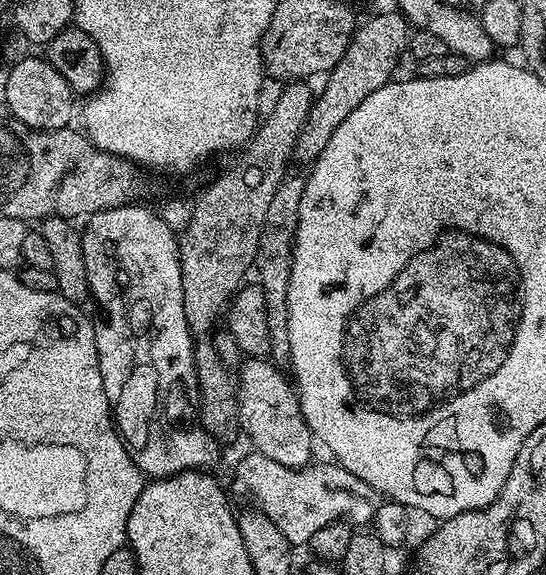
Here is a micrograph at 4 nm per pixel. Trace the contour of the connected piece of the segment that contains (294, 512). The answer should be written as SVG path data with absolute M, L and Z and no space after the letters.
M252 451L251 496L264 508L264 513L272 520L274 528L282 531L288 544L293 547L307 546L314 531L331 525L340 518L350 519L356 527L367 526L382 500L381 494L375 489L335 463L320 465L316 470L312 470L312 467L287 469L274 463L264 469L264 485L260 485L260 473L256 473L255 451Z

